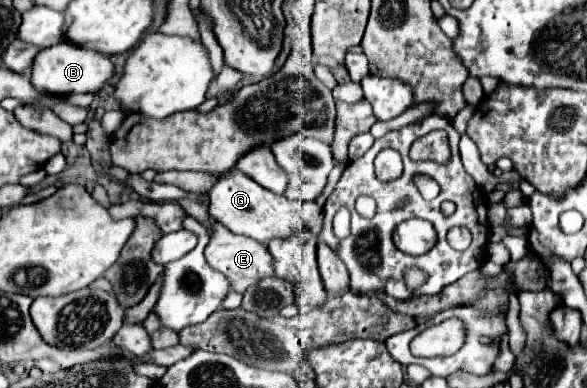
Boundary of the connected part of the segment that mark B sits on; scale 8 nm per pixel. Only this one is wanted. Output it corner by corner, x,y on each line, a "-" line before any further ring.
61,41
53,47
41,49
31,67
31,85
39,93
47,95
69,95
69,93
95,93
113,77
113,61
109,55
95,53
73,43

